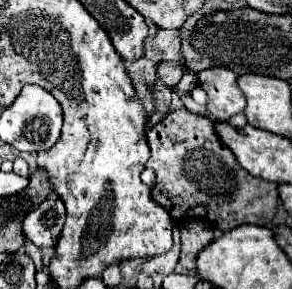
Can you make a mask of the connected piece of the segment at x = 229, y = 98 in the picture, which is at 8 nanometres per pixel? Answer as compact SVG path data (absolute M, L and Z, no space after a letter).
M204 69L198 73L198 85L208 93L206 109L214 121L226 121L246 107L246 97L238 89L238 75L230 69Z

